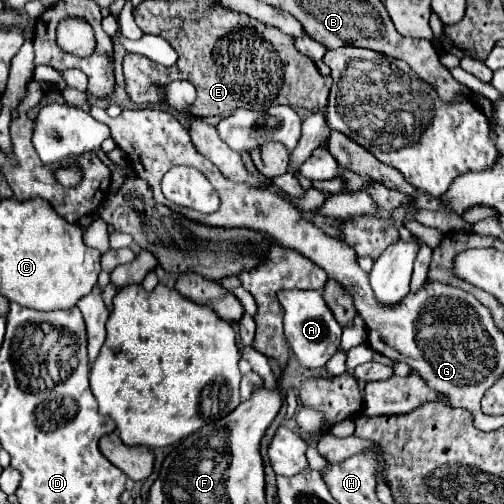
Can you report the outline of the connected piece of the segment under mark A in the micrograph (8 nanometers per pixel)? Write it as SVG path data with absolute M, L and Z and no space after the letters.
M282 290L278 292L278 300L284 308L284 334L288 346L296 354L302 368L316 370L322 368L338 350L342 328L334 320L330 308L326 306L322 292L318 290Z

